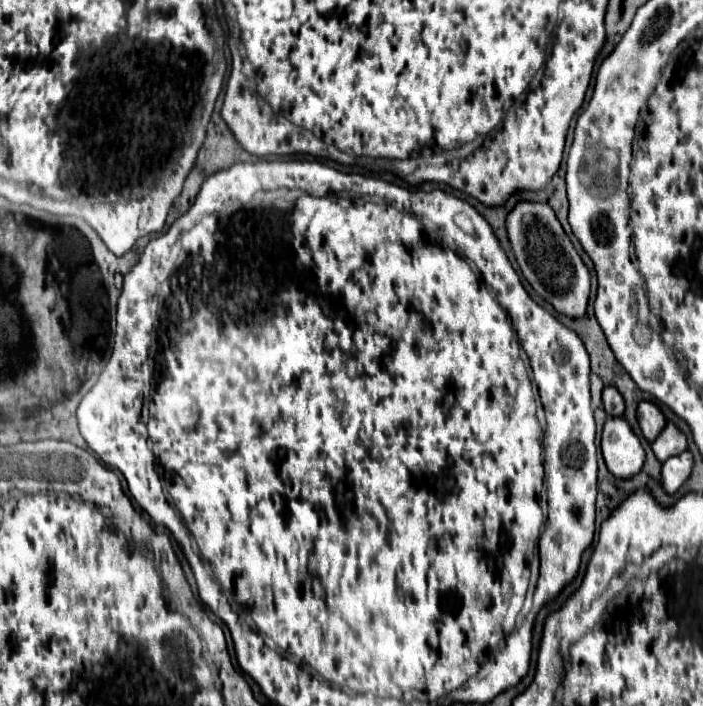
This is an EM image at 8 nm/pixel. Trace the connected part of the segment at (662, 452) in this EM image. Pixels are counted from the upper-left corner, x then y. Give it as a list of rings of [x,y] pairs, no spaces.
[[[667,423],[667,427],[661,431],[661,435],[651,443],[651,449],[653,449],[655,457],[663,463],[673,455],[683,453],[687,449],[687,439],[673,423]]]

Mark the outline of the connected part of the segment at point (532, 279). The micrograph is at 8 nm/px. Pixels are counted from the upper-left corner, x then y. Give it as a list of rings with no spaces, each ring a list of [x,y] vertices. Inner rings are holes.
[[[519,203],[507,217],[507,233],[517,263],[533,291],[551,303],[557,313],[573,319],[583,317],[589,301],[591,275],[551,207],[543,203]]]

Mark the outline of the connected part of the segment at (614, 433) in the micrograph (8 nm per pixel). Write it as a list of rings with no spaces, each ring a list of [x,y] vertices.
[[[621,417],[607,419],[601,449],[609,473],[617,479],[631,479],[643,467],[645,451],[635,433],[631,431],[629,423]]]

